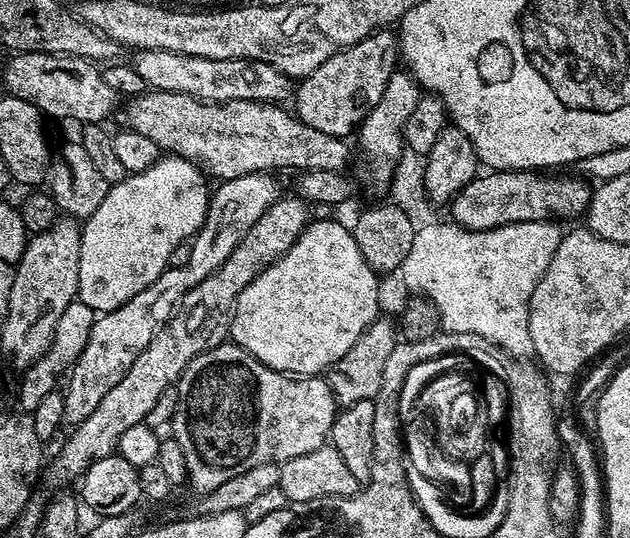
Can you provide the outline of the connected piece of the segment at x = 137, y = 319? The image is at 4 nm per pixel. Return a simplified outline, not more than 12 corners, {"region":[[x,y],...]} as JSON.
{"region":[[270,172],[219,181],[190,241],[118,310],[97,315],[66,376],[82,423],[276,200]]}

